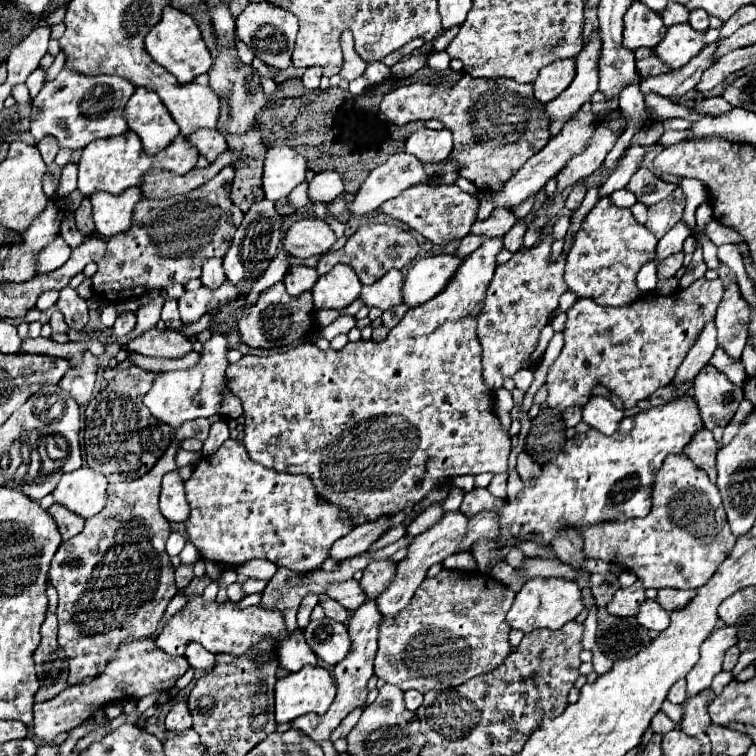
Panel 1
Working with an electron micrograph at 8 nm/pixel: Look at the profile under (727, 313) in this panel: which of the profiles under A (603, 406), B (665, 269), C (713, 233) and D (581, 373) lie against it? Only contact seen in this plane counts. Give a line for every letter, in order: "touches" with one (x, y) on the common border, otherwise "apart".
A: apart
B: apart
C: apart
D: touches (718, 303)

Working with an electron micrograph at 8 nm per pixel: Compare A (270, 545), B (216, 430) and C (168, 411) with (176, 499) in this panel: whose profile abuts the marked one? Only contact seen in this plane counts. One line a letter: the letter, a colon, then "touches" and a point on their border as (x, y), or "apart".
A: touches (186, 500)
B: apart
C: apart

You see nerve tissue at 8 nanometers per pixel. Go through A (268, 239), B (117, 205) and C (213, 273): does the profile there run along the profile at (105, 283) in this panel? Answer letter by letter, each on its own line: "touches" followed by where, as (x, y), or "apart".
A: touches (233, 235)
B: touches (131, 222)
C: touches (206, 260)

